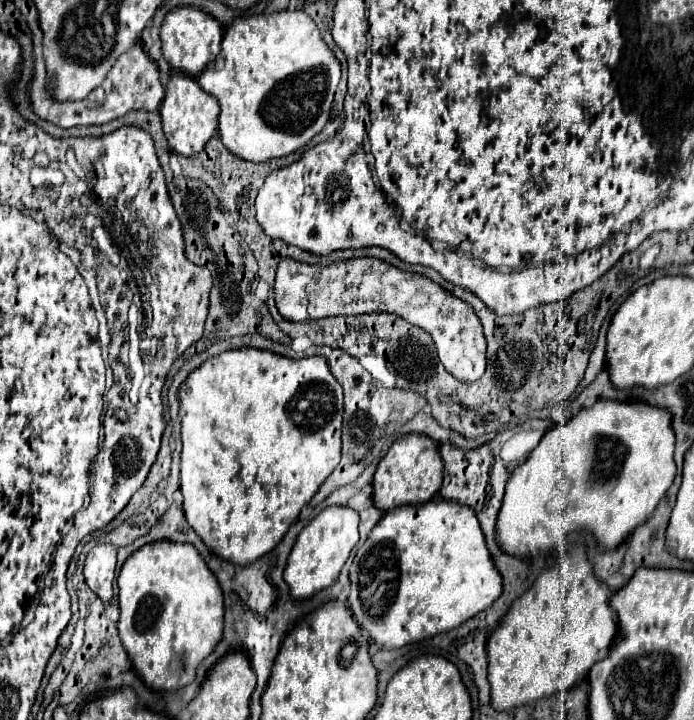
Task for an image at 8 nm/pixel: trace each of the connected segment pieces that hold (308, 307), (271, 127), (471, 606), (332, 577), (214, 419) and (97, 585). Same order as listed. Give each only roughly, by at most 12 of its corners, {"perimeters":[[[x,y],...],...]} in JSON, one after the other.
{"perimeters":[[[282,259],[288,321],[394,313],[434,337],[442,365],[476,381],[474,309],[382,259]],[[304,11],[240,17],[198,77],[244,161],[302,149],[340,63]],[[386,511],[350,567],[382,649],[456,629],[502,593],[474,511]],[[326,507],[284,569],[292,599],[336,583],[358,543],[358,513]],[[224,351],[180,389],[190,527],[270,553],[340,461],[324,357]],[[116,547],[86,555],[84,581],[104,603],[112,599]]]}

